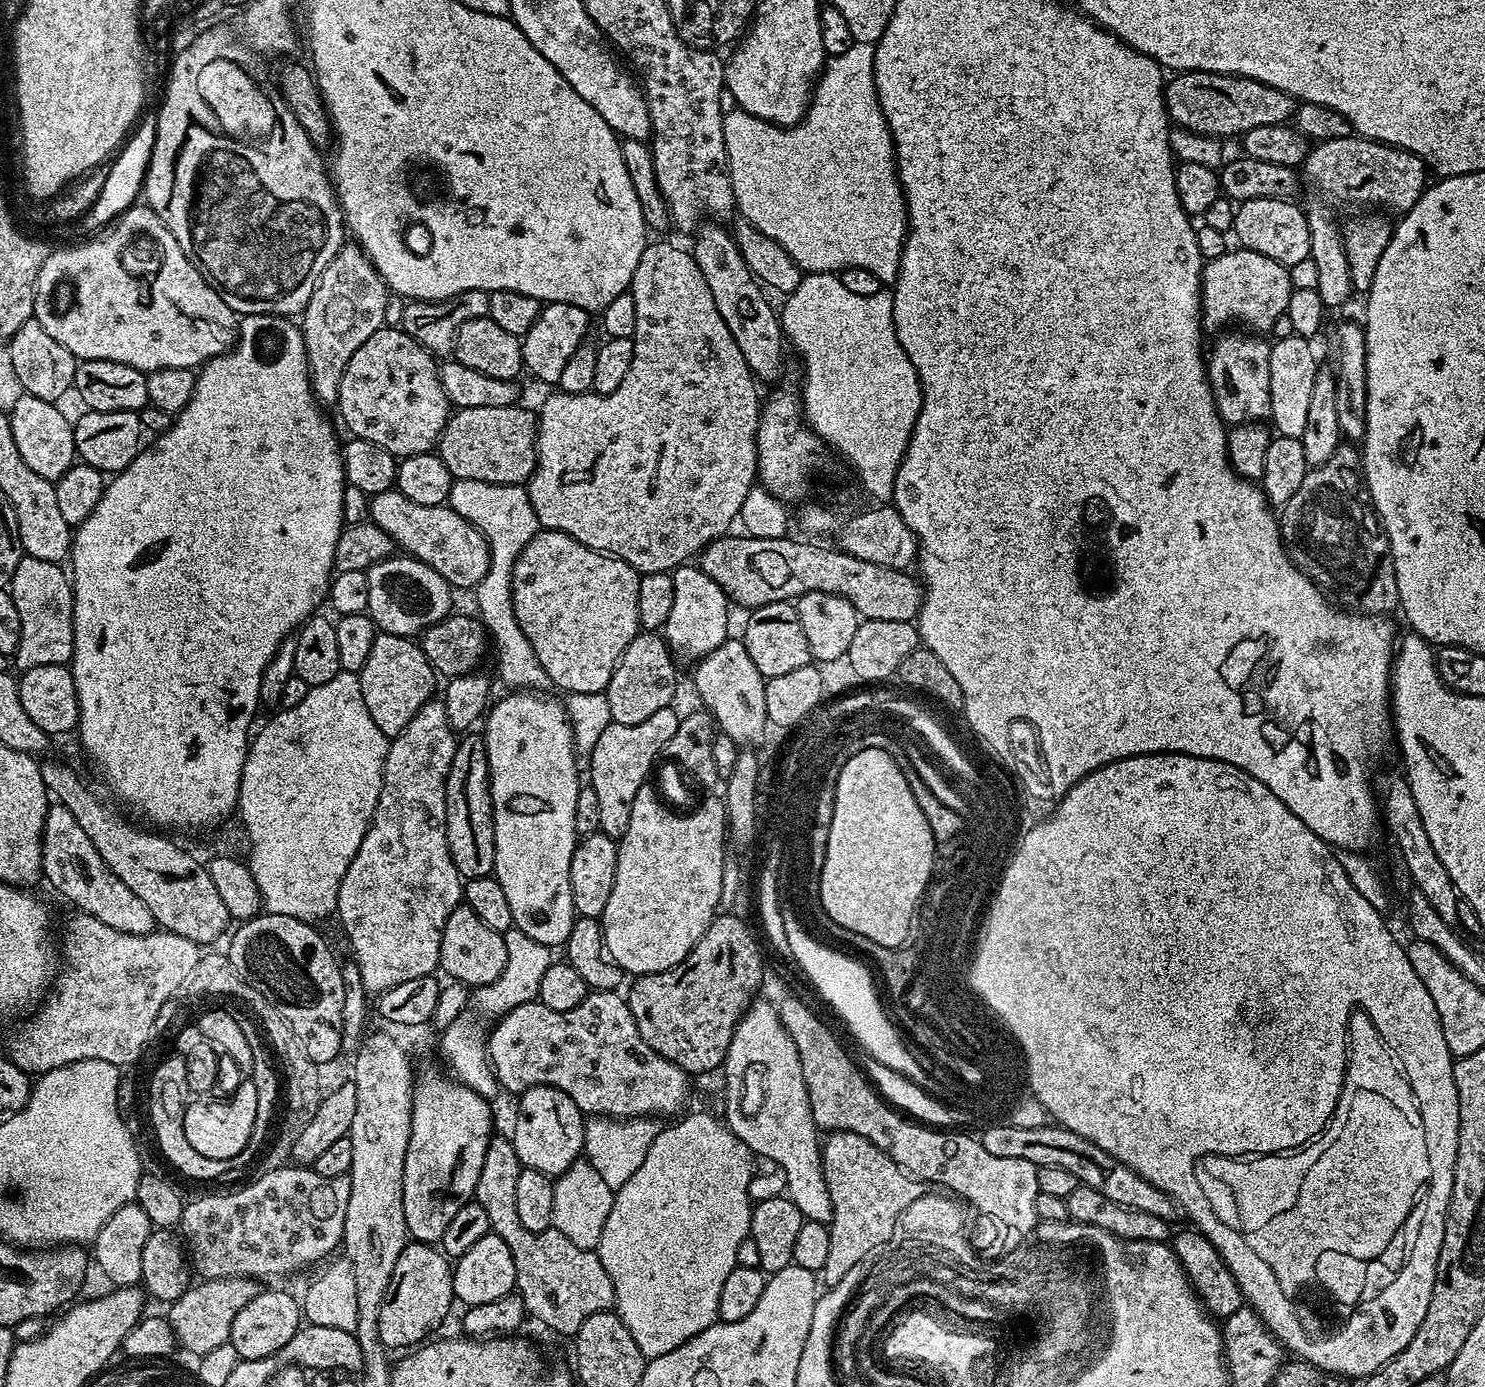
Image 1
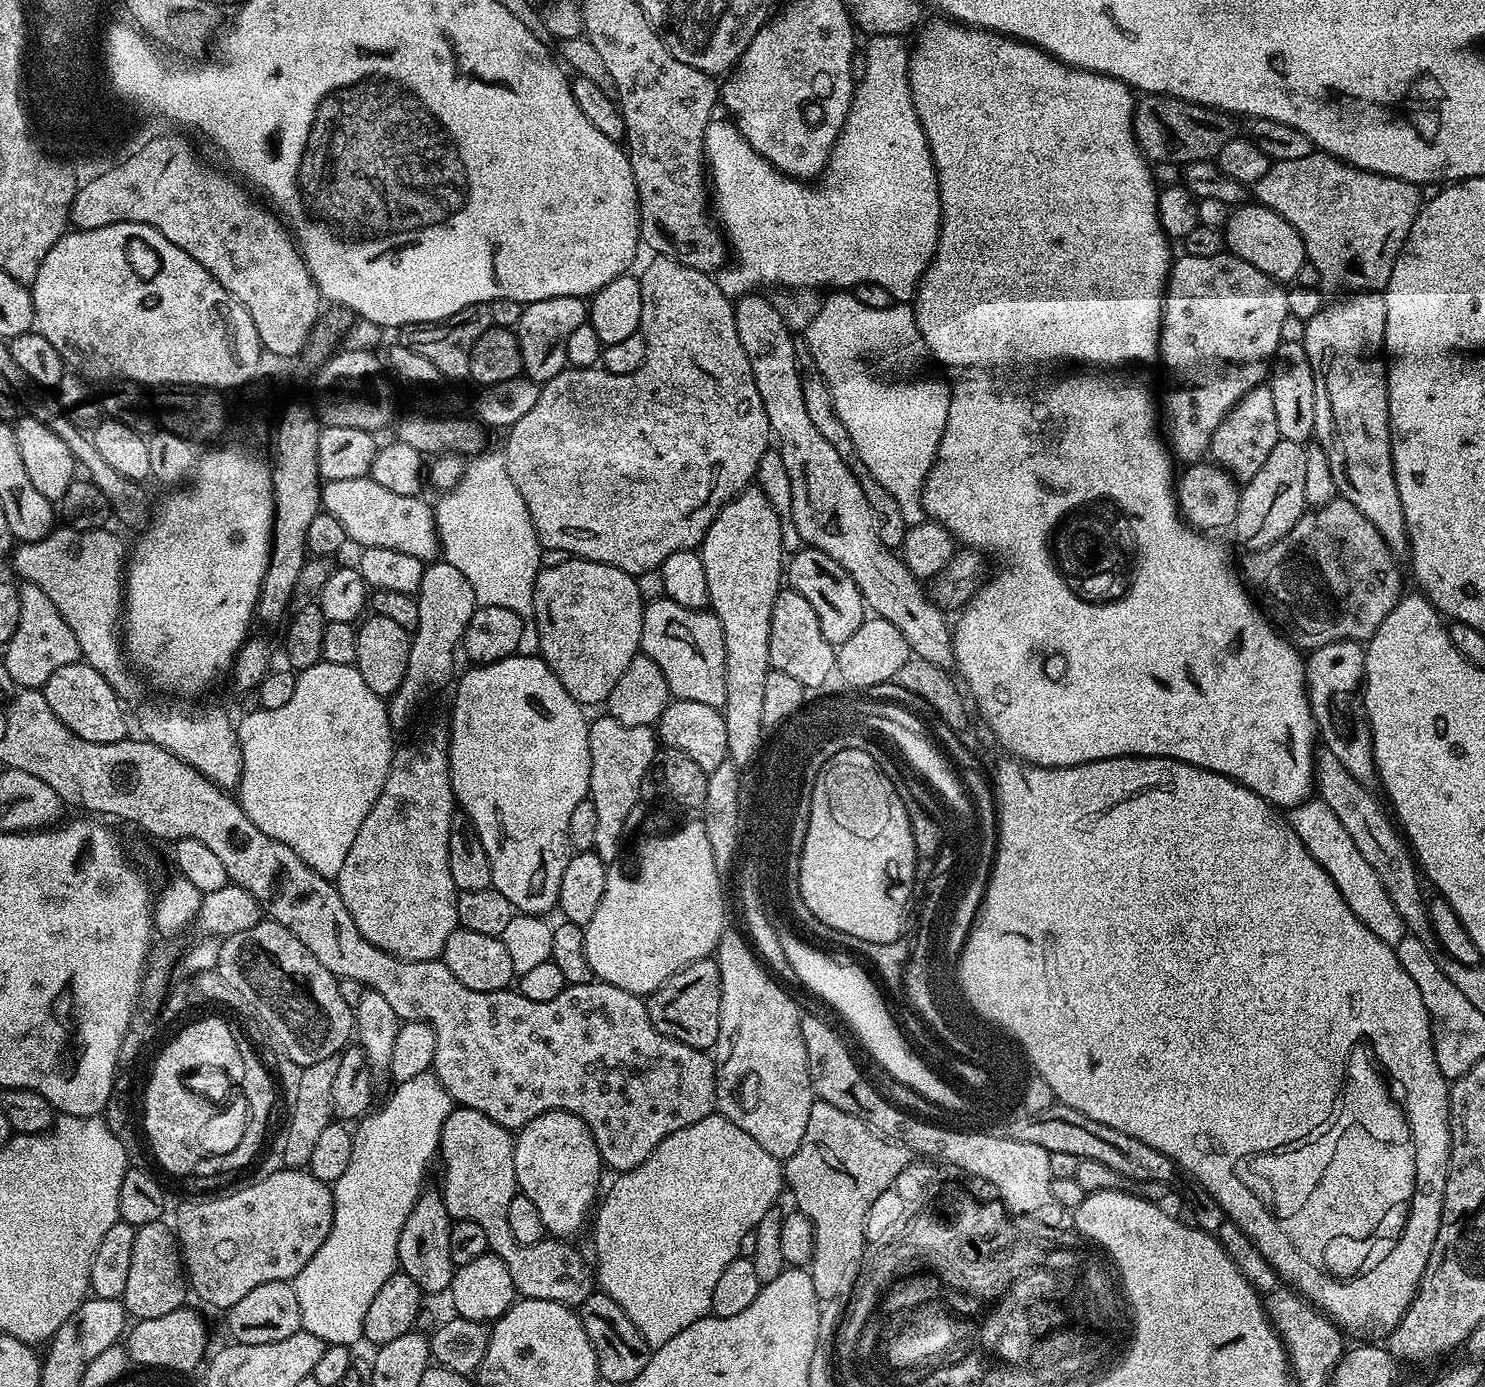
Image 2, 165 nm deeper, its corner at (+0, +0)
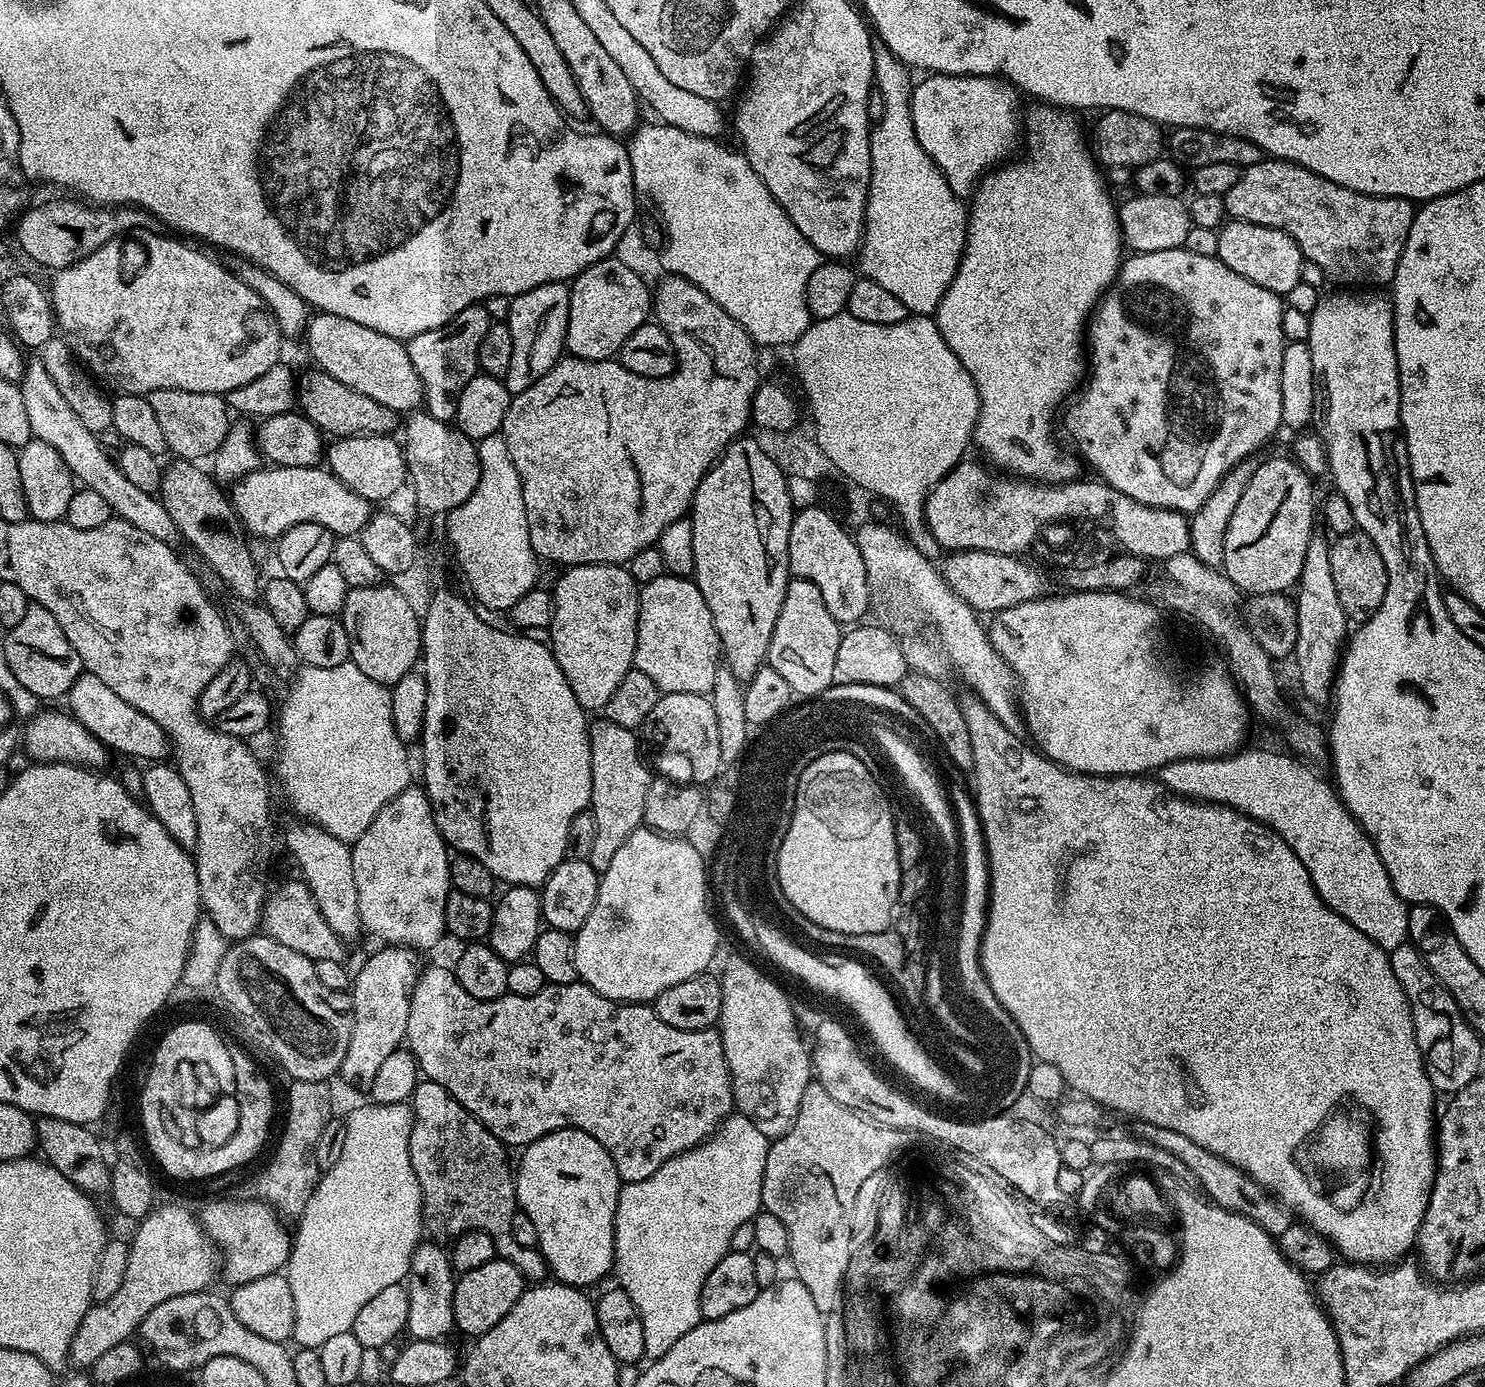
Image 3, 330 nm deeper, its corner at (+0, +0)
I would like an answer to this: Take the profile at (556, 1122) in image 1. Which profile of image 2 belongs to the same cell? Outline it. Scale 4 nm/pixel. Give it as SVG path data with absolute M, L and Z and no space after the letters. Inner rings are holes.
M554 1110L546 1114L538 1114L538 1118L534 1118L526 1127L515 1133L514 1139L516 1188L526 1198L530 1198L530 1202L534 1202L534 1207L538 1209L538 1214L542 1214L545 1233L556 1238L572 1238L568 1236L574 1235L584 1223L584 1227L589 1223L590 1213L598 1200L596 1187L600 1184L602 1161L591 1130L582 1118L564 1110Z

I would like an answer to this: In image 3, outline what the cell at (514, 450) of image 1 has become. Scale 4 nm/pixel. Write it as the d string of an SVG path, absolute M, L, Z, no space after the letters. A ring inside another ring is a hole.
M311 371L299 373L298 408L307 420L318 425L321 432L332 438L395 433L398 414L390 410L390 406L382 406L382 402L374 402L374 398L366 398L366 394L358 394L358 390L350 390L350 386L342 386L342 382L330 378L330 374Z

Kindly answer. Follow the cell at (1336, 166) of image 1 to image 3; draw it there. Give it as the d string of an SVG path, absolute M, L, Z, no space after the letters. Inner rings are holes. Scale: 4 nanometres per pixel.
M1265 158L1259 160L1254 166L1243 169L1241 171L1238 182L1234 182L1234 186L1230 186L1230 190L1224 196L1225 213L1233 220L1241 220L1242 222L1254 222L1262 226L1270 226L1271 228L1283 228L1285 232L1290 234L1290 238L1294 238L1296 245L1300 247L1300 253L1304 255L1305 260L1322 266L1322 274L1329 280L1337 280L1340 286L1388 286L1391 285L1394 274L1396 273L1396 263L1404 249L1404 243L1408 237L1408 231L1412 225L1412 217L1414 215L1414 204L1411 200L1403 200L1402 198L1394 198L1393 196L1371 196L1370 194L1362 194L1350 190L1346 186L1338 186L1334 182L1330 182L1326 178L1322 178L1318 174L1314 174L1310 170L1306 170L1302 166L1298 166L1289 160L1278 160L1275 158Z

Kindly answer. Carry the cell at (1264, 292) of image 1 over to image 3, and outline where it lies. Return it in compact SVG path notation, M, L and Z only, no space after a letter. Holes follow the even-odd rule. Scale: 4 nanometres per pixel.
M1182 247L1157 252L1137 252L1129 257L1129 260L1127 257L1121 263L1119 276L1105 292L1104 299L1100 301L1086 329L1090 371L1082 391L1063 409L1064 432L1072 439L1071 447L1078 453L1079 459L1087 467L1089 464L1096 471L1093 473L1114 490L1146 506L1195 514L1210 498L1210 494L1214 494L1228 471L1242 461L1255 457L1255 452L1276 431L1281 431L1282 354L1286 343L1282 334L1282 314L1286 304L1277 293L1250 282L1250 278L1242 278L1242 274L1234 274L1230 266L1226 266L1215 256L1202 258L1202 254L1190 254L1190 250Z

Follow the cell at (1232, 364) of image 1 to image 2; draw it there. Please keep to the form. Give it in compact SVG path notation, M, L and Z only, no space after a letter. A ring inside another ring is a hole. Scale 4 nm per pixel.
M1267 383L1250 390L1222 418L1218 430L1214 430L1214 438L1210 442L1207 455L1211 463L1224 469L1236 482L1247 482L1254 478L1258 470L1265 465L1270 450L1280 441L1278 417L1274 414L1274 394Z

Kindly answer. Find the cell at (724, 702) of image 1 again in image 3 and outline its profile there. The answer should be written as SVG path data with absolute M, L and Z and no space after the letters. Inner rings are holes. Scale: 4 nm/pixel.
M666 574L662 578L654 578L654 582L643 584L640 588L640 613L634 650L635 671L646 674L646 678L650 678L661 693L708 694L714 686L714 674L718 674L721 666L720 639L714 630L710 606L706 606L706 598L702 598L702 590L698 590L695 579Z

